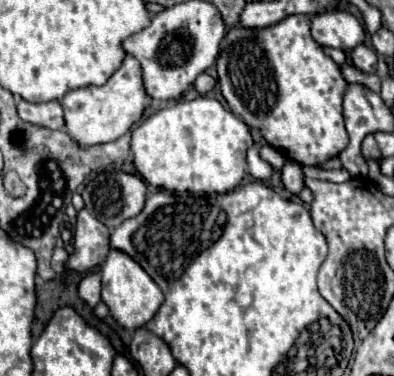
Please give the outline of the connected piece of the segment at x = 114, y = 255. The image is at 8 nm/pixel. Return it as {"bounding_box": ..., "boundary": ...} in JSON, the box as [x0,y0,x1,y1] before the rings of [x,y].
{"bounding_box":[100,250,164,332],"boundary":[[[110,250],[106,262],[100,266],[100,274],[102,274],[102,302],[108,306],[112,318],[130,332],[142,328],[164,302],[162,290],[156,286],[156,282],[142,270],[138,262],[134,262],[120,250]]]}

